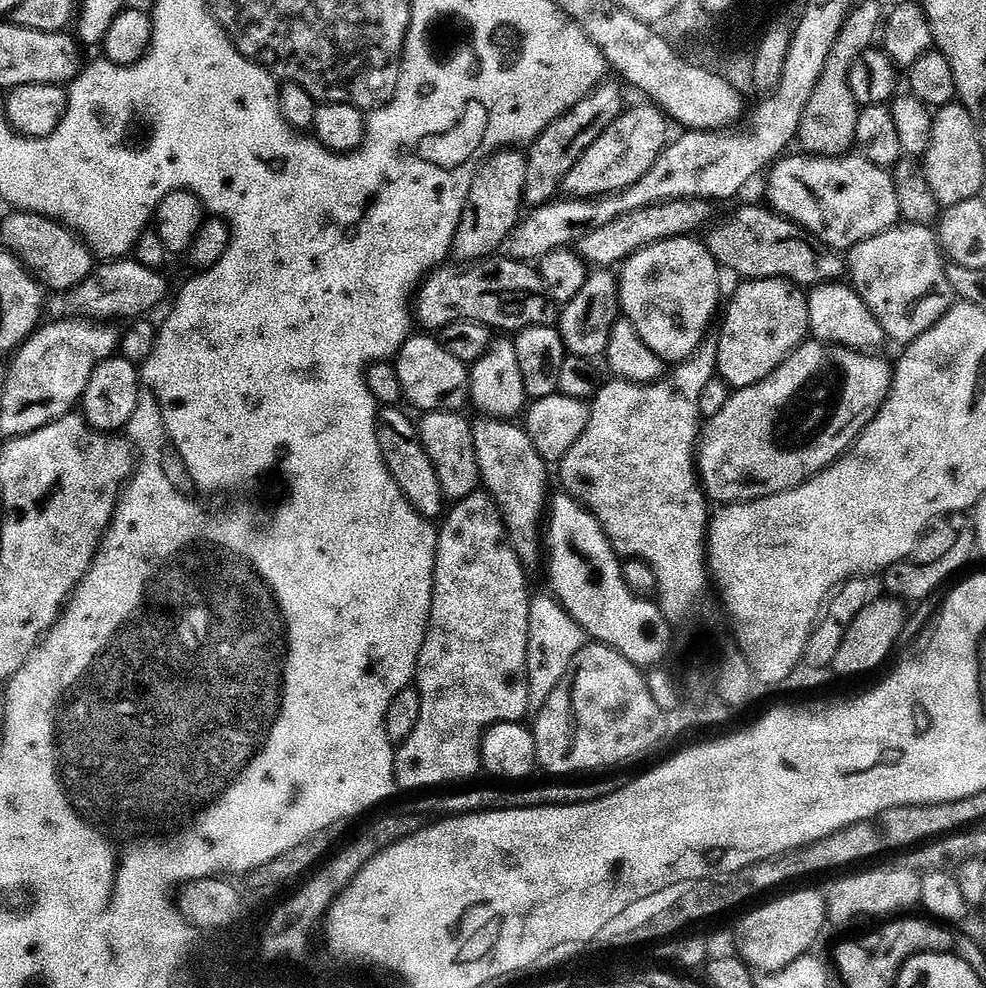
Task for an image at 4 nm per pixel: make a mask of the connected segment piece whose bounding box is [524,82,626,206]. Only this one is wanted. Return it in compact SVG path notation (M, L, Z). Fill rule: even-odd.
M601 83L582 102L578 102L569 112L562 114L527 149L526 155L526 186L524 187L524 202L528 206L543 206L557 199L563 186L563 179L575 163L584 159L586 150L594 146L594 142L607 130L616 119L624 115L626 103L620 93L621 85Z

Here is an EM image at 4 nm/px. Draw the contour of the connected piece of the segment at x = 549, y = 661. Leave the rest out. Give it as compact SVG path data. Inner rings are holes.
M550 594L545 596L533 595L528 601L528 703L533 709L539 710L554 694L554 690L562 681L569 679L576 663L576 656L584 649L586 633L578 622L558 600Z

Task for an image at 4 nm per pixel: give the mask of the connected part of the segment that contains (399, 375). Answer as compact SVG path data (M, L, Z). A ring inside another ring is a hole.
M413 334L400 347L400 355L395 357L396 380L404 391L404 396L420 411L460 412L463 404L470 400L470 368L458 362L454 354L450 354L440 345L439 339L428 334Z

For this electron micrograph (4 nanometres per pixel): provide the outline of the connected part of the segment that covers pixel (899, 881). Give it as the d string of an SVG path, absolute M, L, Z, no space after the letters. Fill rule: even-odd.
M901 866L894 868L876 868L873 872L860 872L857 876L848 876L840 880L826 892L827 919L833 924L852 924L855 920L864 920L867 916L886 916L892 918L904 914L907 908L921 903L921 877L916 873L907 873Z

